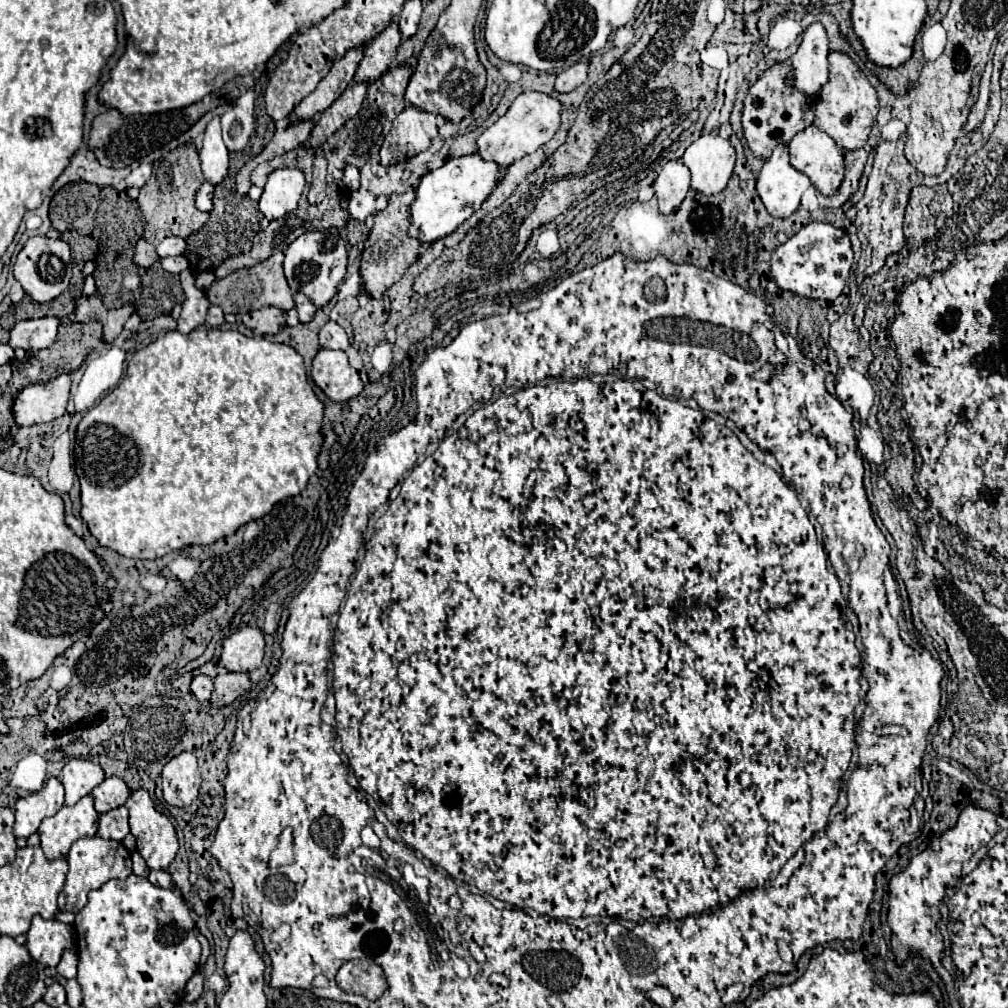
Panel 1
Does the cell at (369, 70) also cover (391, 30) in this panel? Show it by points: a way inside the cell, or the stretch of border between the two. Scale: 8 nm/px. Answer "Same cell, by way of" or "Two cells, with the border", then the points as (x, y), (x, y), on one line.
Same cell, by way of (376, 50)

